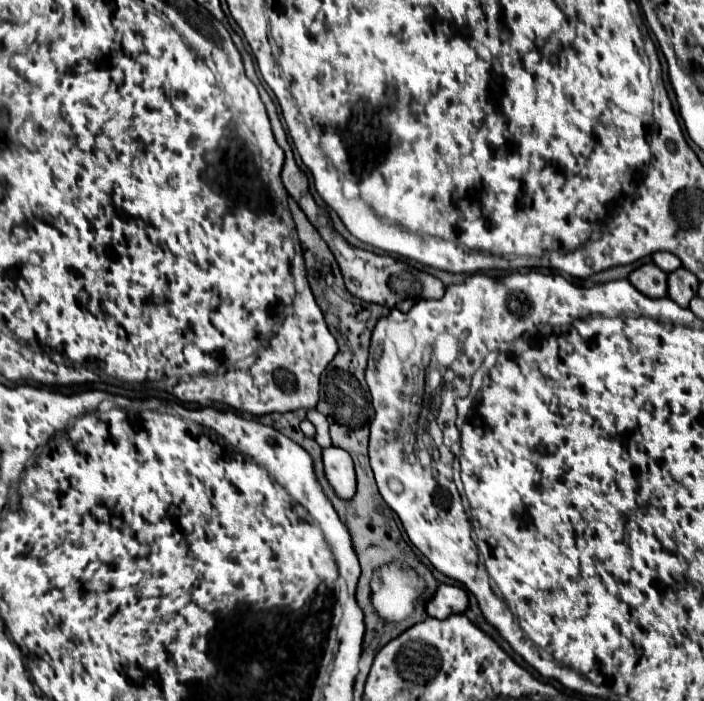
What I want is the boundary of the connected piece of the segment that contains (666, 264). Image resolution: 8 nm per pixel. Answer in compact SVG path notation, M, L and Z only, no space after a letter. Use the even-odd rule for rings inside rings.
M654 252L654 254L652 254L652 260L654 260L654 264L656 264L660 270L664 270L666 274L670 274L670 272L674 272L674 270L678 270L678 268L682 266L680 258L674 256L674 254L670 254L670 252Z

